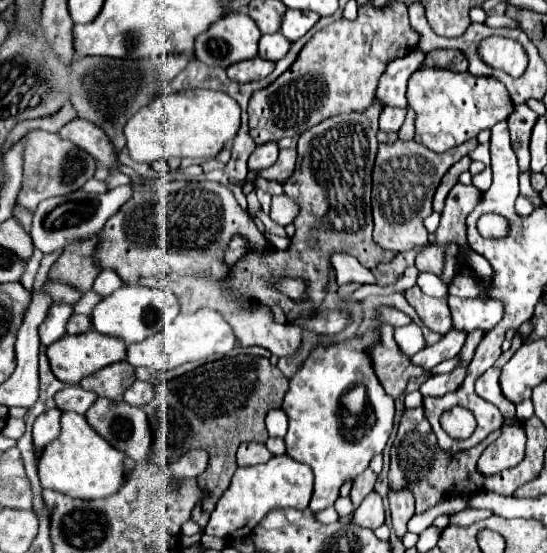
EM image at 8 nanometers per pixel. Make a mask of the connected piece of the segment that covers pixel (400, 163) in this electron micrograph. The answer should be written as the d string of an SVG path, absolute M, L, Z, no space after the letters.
M397 140L393 144L379 144L375 166L373 166L373 240L393 252L407 252L417 246L427 244L427 230L423 226L423 220L433 212L431 200L433 194L445 176L445 172L463 158L463 154L469 154L477 146L477 140L467 140L465 144L451 148L449 152L435 154L415 140L403 142Z

